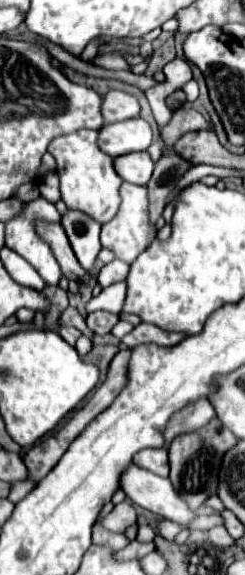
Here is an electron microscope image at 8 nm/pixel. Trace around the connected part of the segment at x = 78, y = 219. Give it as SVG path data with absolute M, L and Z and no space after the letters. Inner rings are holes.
M68 211L62 219L62 227L66 229L66 235L70 239L72 251L80 263L80 267L90 273L100 247L100 223L94 219L88 219L80 211Z

